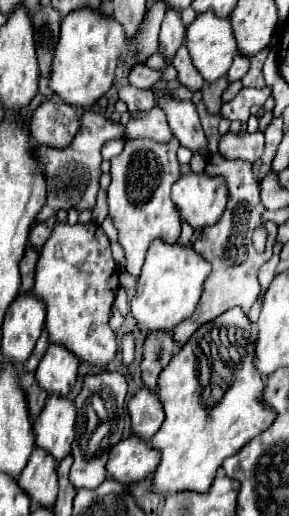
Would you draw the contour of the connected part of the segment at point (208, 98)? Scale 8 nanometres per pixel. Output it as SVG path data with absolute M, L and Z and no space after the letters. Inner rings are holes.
M221 77L221 79L213 81L213 83L209 83L209 81L203 83L203 87L201 87L201 91L203 91L203 103L205 103L205 107L207 107L209 113L217 113L221 109L221 103L223 103L221 95L223 95L223 91L227 87L229 87L229 83L227 83L225 77Z

